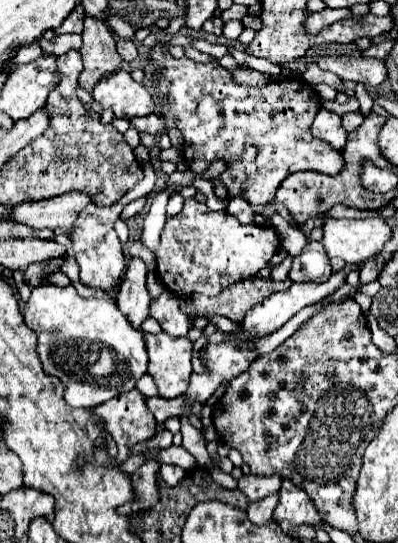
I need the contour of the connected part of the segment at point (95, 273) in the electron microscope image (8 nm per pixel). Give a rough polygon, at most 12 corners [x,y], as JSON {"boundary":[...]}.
{"boundary":[[156,173],[117,205],[87,205],[71,235],[81,283],[119,289],[125,253],[113,223],[135,197],[150,194]]}

